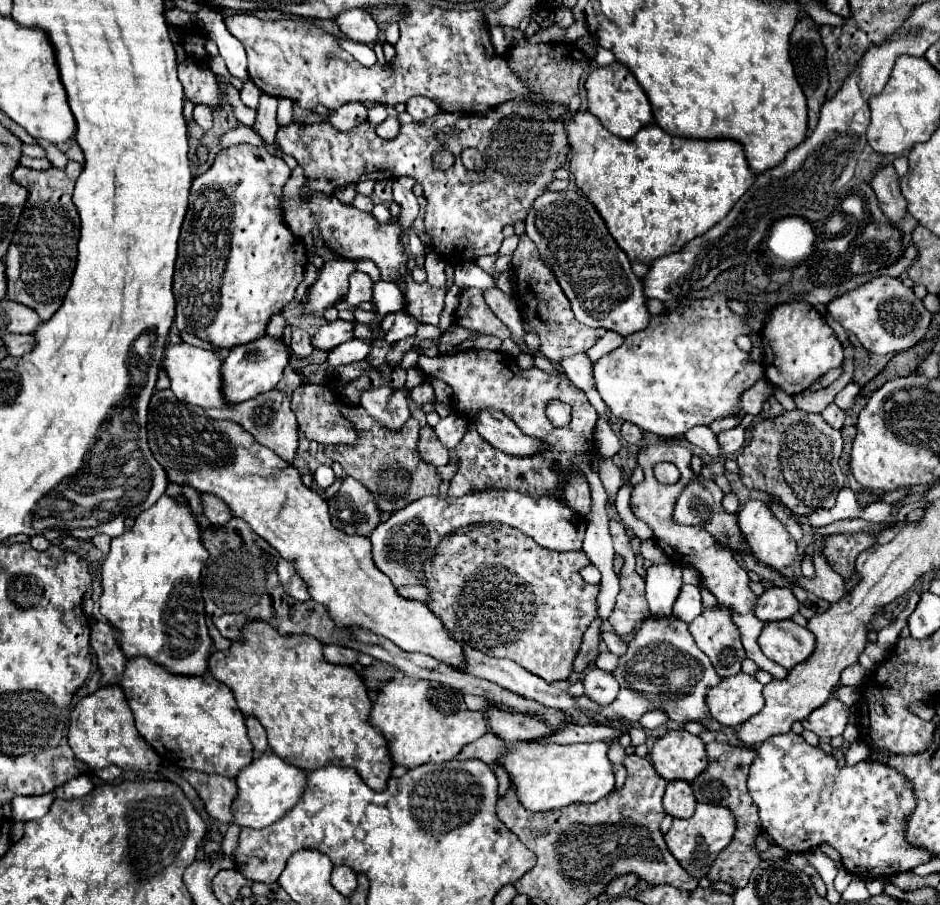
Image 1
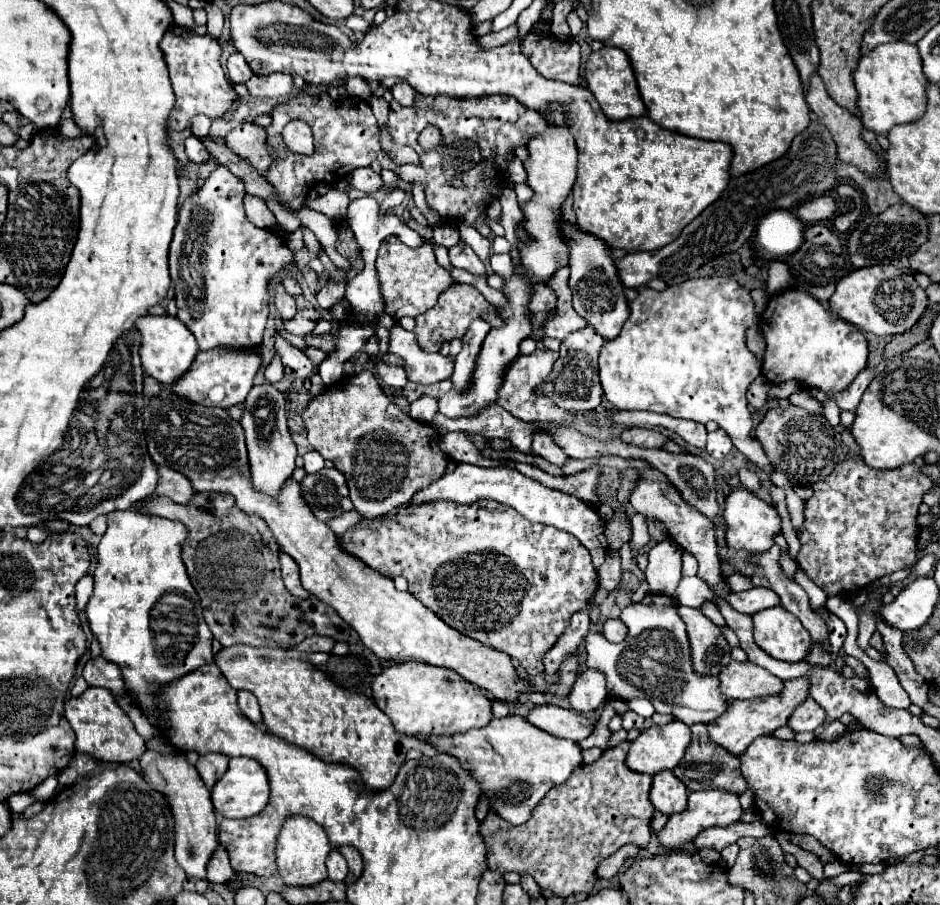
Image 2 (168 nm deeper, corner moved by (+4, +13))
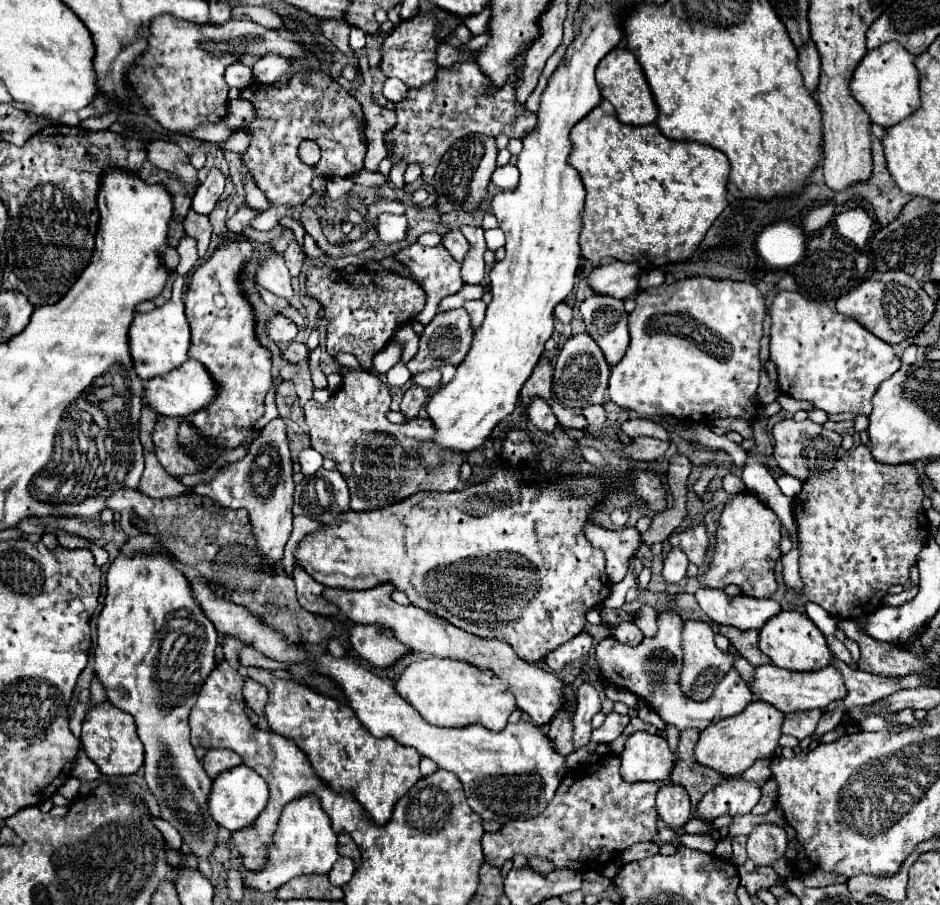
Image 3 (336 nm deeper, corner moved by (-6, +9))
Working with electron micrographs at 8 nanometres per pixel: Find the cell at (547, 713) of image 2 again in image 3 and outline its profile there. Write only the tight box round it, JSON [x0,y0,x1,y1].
[591,712,629,744]

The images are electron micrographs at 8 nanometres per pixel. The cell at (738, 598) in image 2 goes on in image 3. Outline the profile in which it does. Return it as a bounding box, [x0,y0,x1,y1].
[695,588,781,630]

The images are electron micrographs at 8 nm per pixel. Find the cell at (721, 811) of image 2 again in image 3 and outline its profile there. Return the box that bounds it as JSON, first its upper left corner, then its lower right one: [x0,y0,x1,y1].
[697,778,761,818]

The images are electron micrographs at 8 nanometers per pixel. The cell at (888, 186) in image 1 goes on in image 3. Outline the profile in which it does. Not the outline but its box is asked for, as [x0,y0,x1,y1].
[797,42,821,94]

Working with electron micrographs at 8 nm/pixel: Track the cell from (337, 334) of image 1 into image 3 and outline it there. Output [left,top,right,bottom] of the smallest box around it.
[267,314,299,344]

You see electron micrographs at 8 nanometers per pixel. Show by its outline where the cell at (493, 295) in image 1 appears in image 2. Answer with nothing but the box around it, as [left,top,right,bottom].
[449,242,487,278]

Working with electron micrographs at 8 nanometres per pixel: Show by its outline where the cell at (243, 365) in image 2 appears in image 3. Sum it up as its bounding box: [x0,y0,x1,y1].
[143,360,217,416]

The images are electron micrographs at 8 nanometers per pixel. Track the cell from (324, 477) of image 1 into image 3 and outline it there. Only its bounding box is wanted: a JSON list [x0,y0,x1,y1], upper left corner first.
[299,448,323,476]

